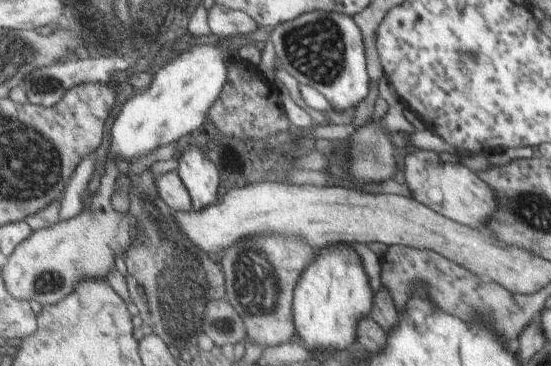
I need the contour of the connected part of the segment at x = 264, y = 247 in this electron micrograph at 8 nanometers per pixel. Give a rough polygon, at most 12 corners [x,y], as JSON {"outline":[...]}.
{"outline":[[292,237],[218,256],[258,347],[292,341],[292,290],[314,258]]}

